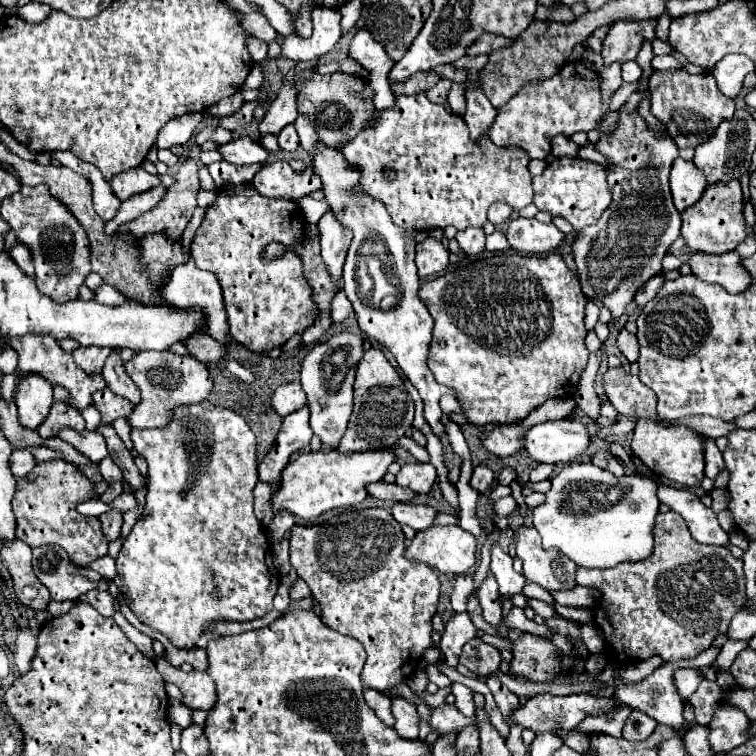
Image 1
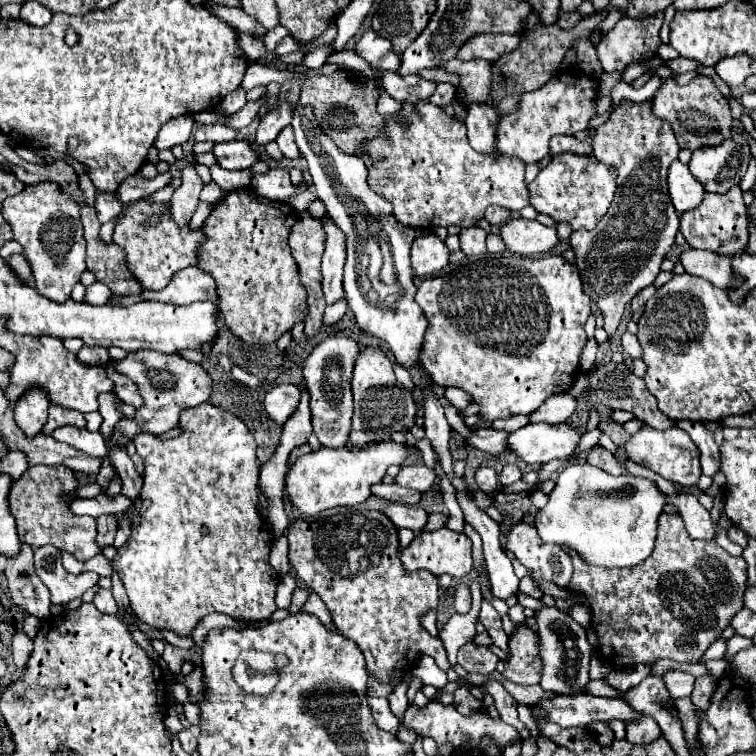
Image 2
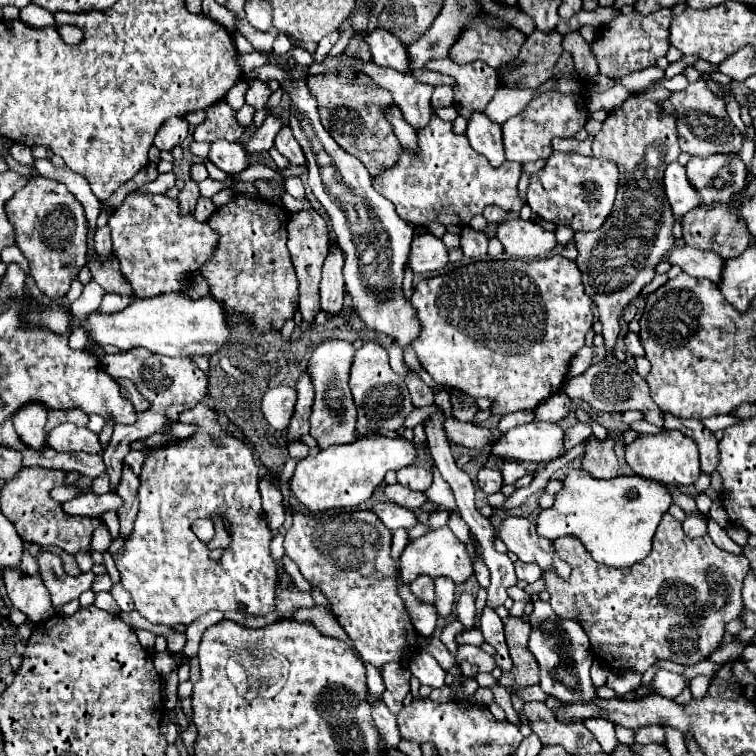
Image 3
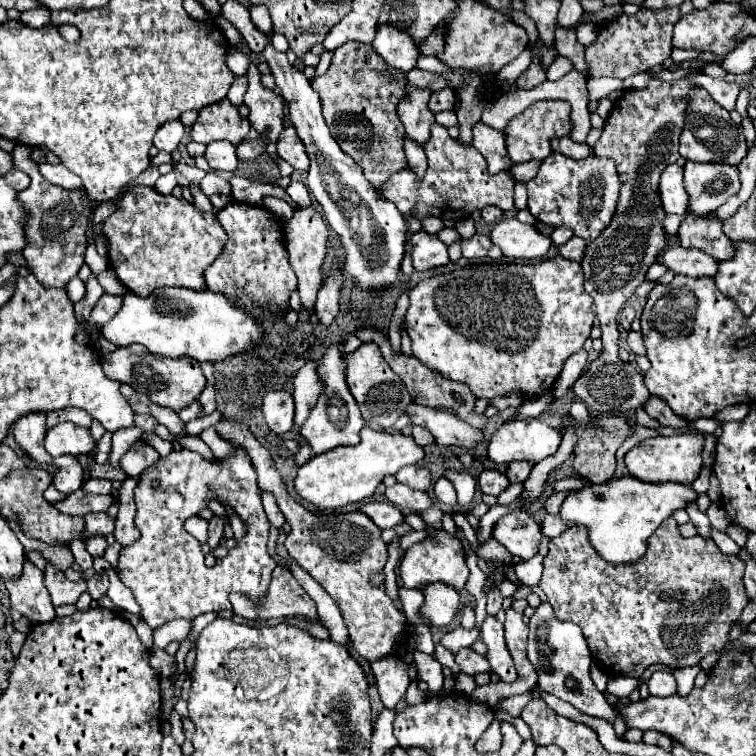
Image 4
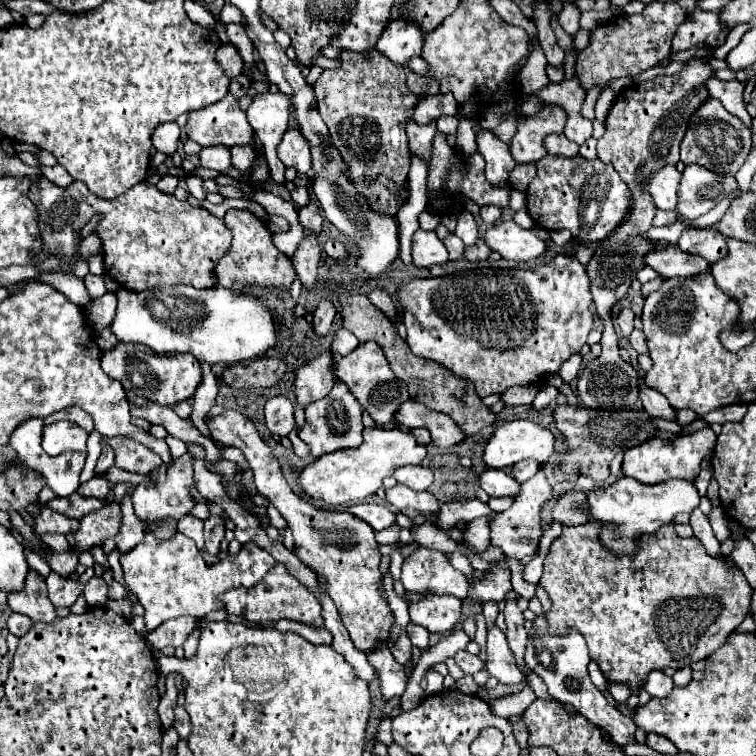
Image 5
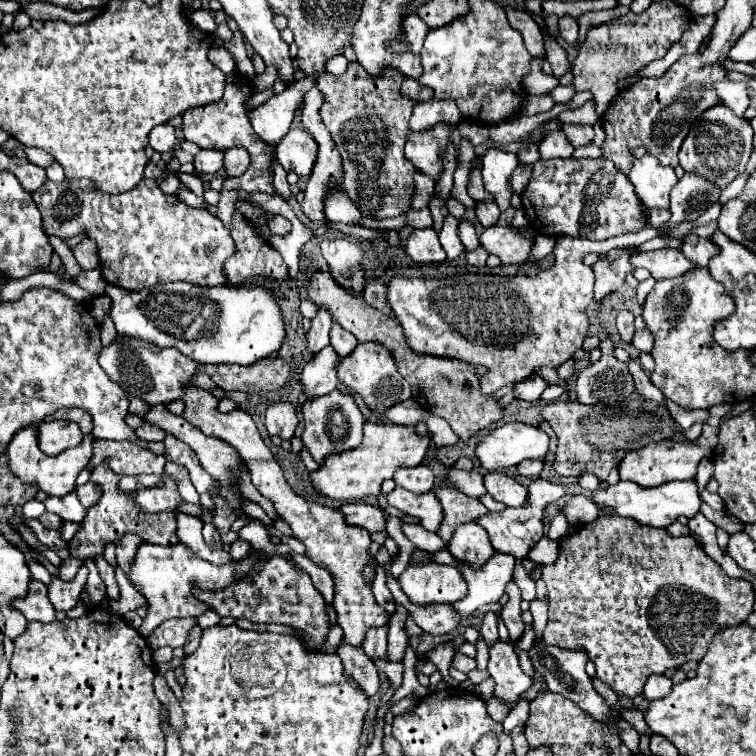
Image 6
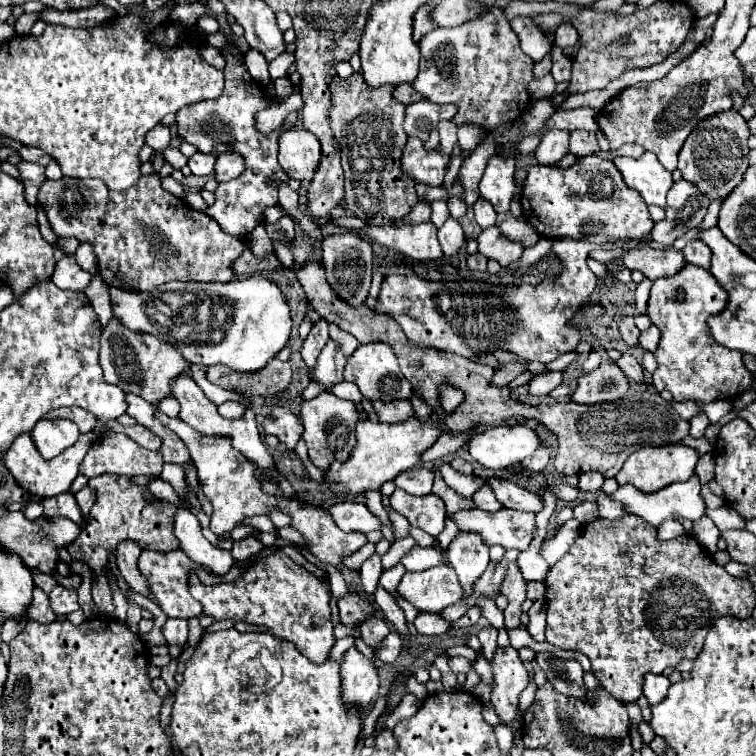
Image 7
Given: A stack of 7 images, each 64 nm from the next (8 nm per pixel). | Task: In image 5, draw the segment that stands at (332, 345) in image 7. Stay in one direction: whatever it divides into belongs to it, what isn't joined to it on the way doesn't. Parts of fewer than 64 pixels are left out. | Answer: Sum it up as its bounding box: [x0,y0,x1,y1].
[296,352,334,408]

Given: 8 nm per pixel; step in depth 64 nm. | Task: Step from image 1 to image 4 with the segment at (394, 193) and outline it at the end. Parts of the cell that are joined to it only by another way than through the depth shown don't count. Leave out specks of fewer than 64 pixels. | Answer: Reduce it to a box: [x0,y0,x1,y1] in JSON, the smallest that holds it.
[382,124,514,220]

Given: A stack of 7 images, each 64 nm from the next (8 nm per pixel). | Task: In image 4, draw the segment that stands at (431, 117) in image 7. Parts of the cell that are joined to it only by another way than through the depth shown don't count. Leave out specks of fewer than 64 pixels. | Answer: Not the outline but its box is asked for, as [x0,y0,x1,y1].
[428,88,456,114]

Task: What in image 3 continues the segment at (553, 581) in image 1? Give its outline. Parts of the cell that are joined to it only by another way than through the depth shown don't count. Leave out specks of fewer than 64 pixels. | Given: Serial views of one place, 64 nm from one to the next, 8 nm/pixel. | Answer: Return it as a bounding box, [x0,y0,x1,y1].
[498,516,570,578]

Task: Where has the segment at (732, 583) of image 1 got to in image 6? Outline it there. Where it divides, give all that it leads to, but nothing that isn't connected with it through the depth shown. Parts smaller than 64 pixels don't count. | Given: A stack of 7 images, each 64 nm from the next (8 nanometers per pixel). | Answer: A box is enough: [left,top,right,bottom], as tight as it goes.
[542,516,754,698]

